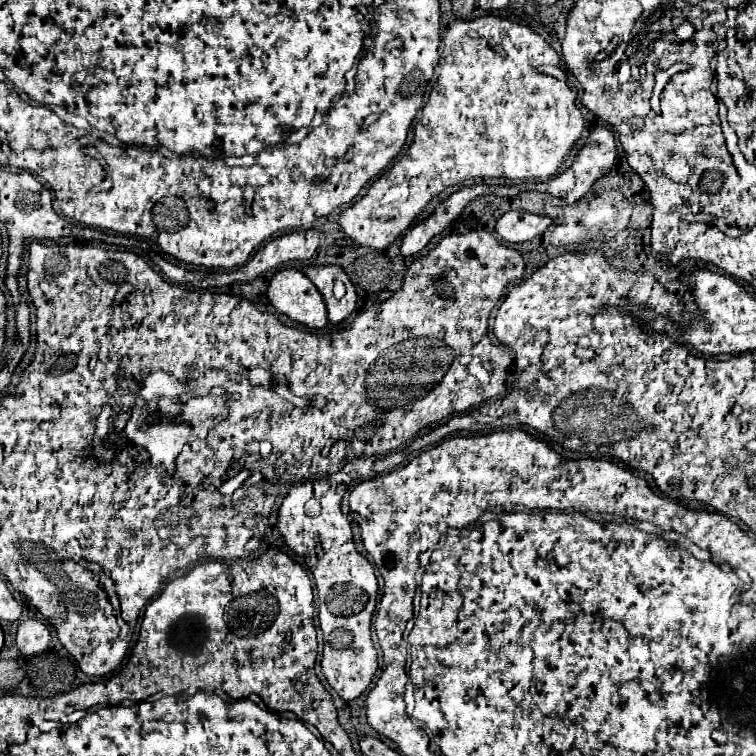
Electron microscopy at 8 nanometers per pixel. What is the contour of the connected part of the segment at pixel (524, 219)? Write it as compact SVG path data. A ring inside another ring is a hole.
M505 212L497 220L497 234L505 242L522 243L541 235L552 220L531 212Z

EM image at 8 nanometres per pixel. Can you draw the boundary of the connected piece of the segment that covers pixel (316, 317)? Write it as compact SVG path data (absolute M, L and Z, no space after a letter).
M297 268L279 270L269 282L269 302L291 320L309 328L327 324L327 308L323 296L313 282Z

